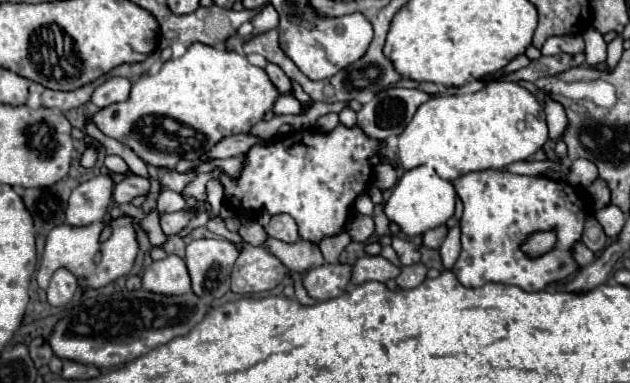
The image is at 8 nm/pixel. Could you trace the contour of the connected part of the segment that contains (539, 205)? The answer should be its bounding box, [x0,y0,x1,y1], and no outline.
[452,169,592,291]

